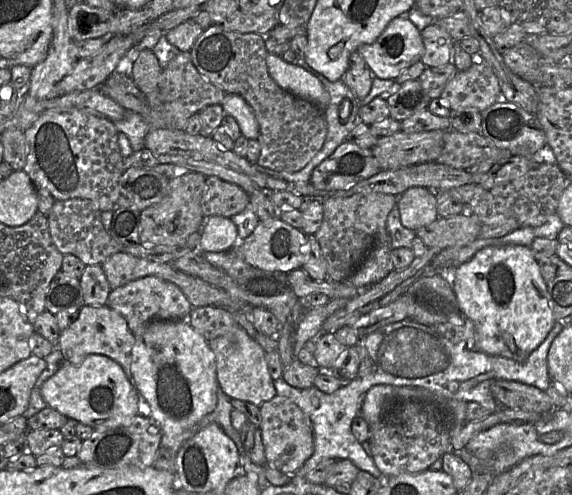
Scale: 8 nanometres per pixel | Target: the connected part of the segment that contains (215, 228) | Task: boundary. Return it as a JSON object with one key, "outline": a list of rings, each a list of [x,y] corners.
{"outline":[[[228,217],[206,218],[200,231],[199,250],[201,252],[223,252],[239,242],[236,225]]]}

